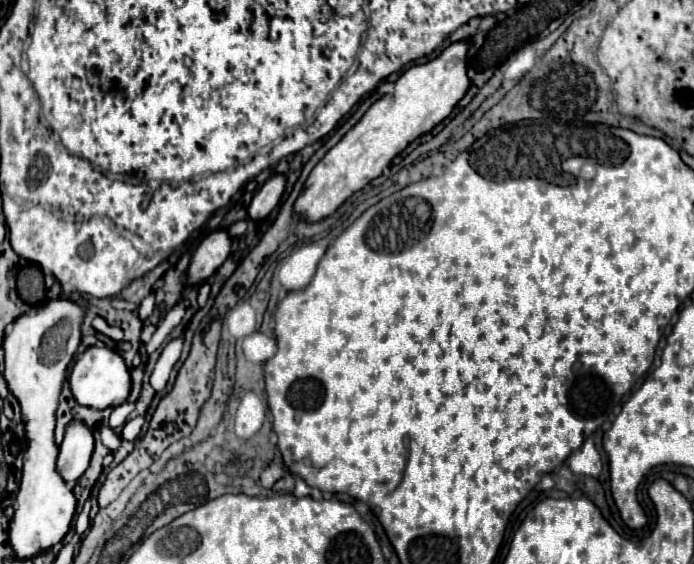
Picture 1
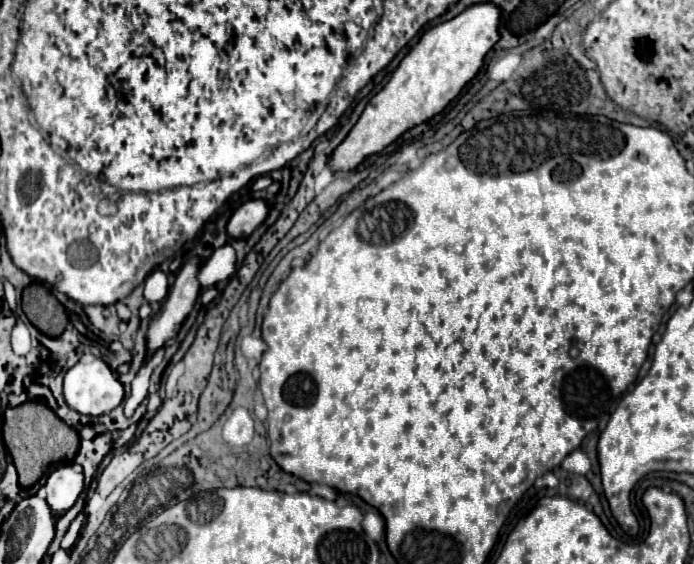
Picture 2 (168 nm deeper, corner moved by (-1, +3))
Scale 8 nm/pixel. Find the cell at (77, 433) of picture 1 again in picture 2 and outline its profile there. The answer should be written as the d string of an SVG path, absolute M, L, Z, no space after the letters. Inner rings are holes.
M66 463L48 475L48 481L44 485L46 503L50 505L50 511L56 519L76 503L78 495L82 493L82 483L82 469L76 463Z

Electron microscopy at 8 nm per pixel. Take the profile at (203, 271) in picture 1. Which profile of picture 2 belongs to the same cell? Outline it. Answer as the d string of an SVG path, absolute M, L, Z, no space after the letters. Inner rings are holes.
M190 259L182 267L160 311L152 317L146 333L146 361L152 359L160 349L164 349L166 341L176 337L184 319L192 311L192 305L200 291L200 283L196 279L198 269L200 269L200 259Z

